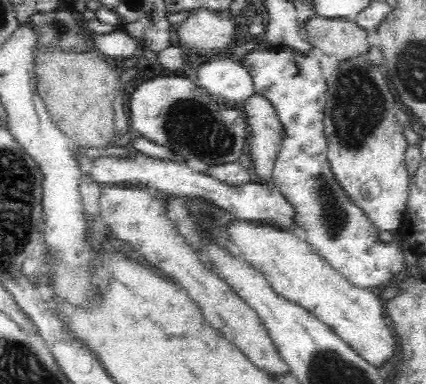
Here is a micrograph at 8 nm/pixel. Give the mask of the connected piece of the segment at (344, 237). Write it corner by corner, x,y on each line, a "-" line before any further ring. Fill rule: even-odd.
266,47
262,50
247,48
245,57
237,57
249,74
253,76
255,92
265,95
271,100
277,116
283,124
285,139
277,154
272,169
272,183
287,196
291,204
297,208
297,224
302,231
302,238
312,246
313,251
333,266
333,269
343,275
347,281
360,289
379,291
388,288
395,277
405,271
405,251
399,241
381,242
379,231
368,223
368,219
344,195
344,191
336,183
328,162
328,145
324,134
324,113
326,108
326,91
328,85
323,77
319,62
308,55
299,53
291,48

